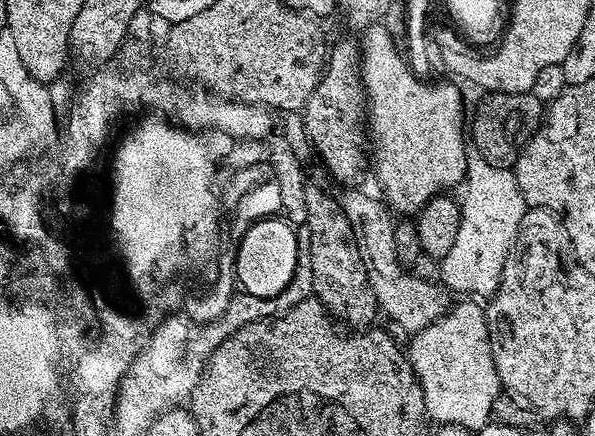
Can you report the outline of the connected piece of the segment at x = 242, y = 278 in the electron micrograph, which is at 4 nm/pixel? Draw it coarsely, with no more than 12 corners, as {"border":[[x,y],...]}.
{"border":[[252,224],[235,252],[236,282],[269,298],[297,265],[297,229]]}

